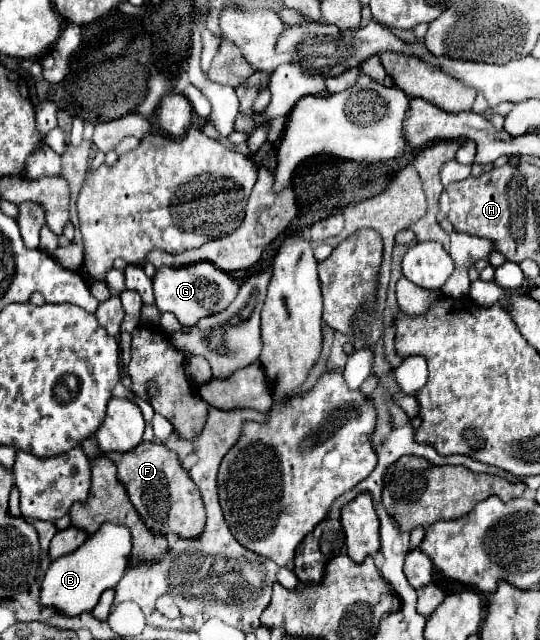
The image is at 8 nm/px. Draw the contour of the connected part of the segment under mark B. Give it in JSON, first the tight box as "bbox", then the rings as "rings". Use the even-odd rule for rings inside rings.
{"bbox":[41,523,131,617],"rings":[[[103,523],[101,529],[83,543],[83,547],[51,563],[41,585],[41,605],[53,607],[57,613],[69,617],[91,611],[97,605],[101,593],[105,589],[115,587],[123,573],[127,571],[129,553],[131,553],[129,529]]]}

